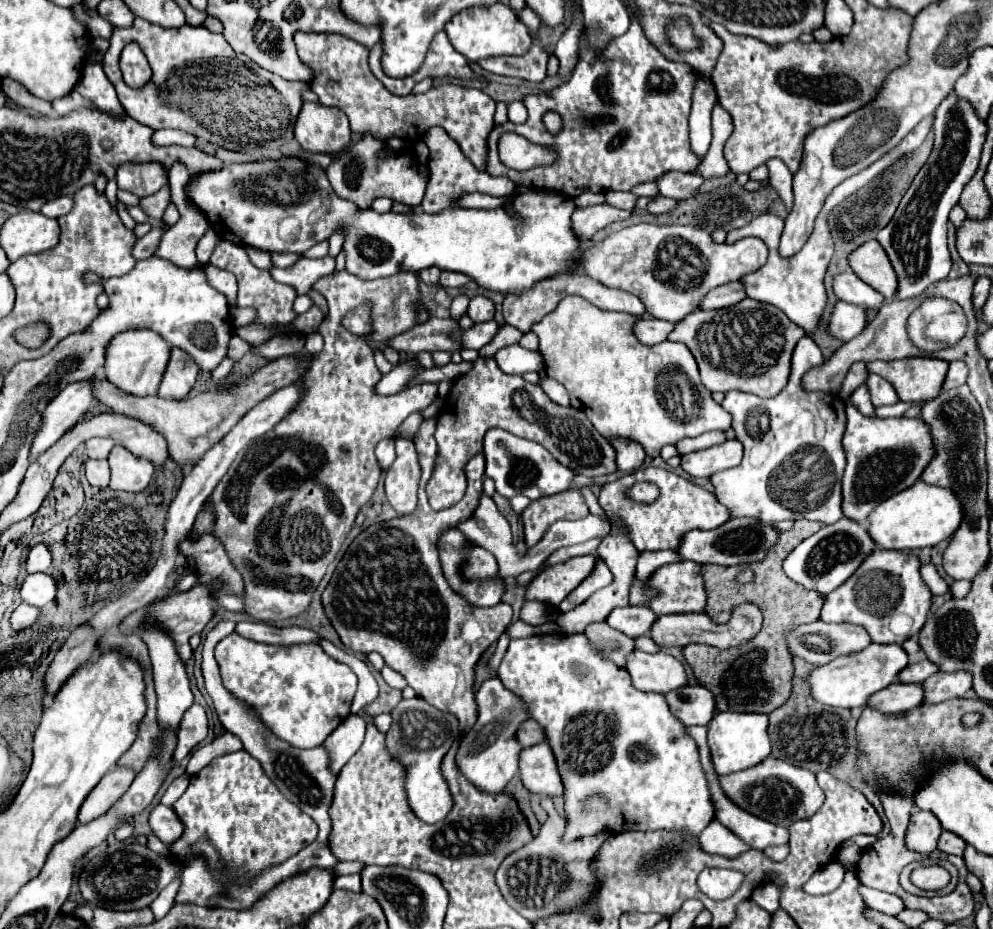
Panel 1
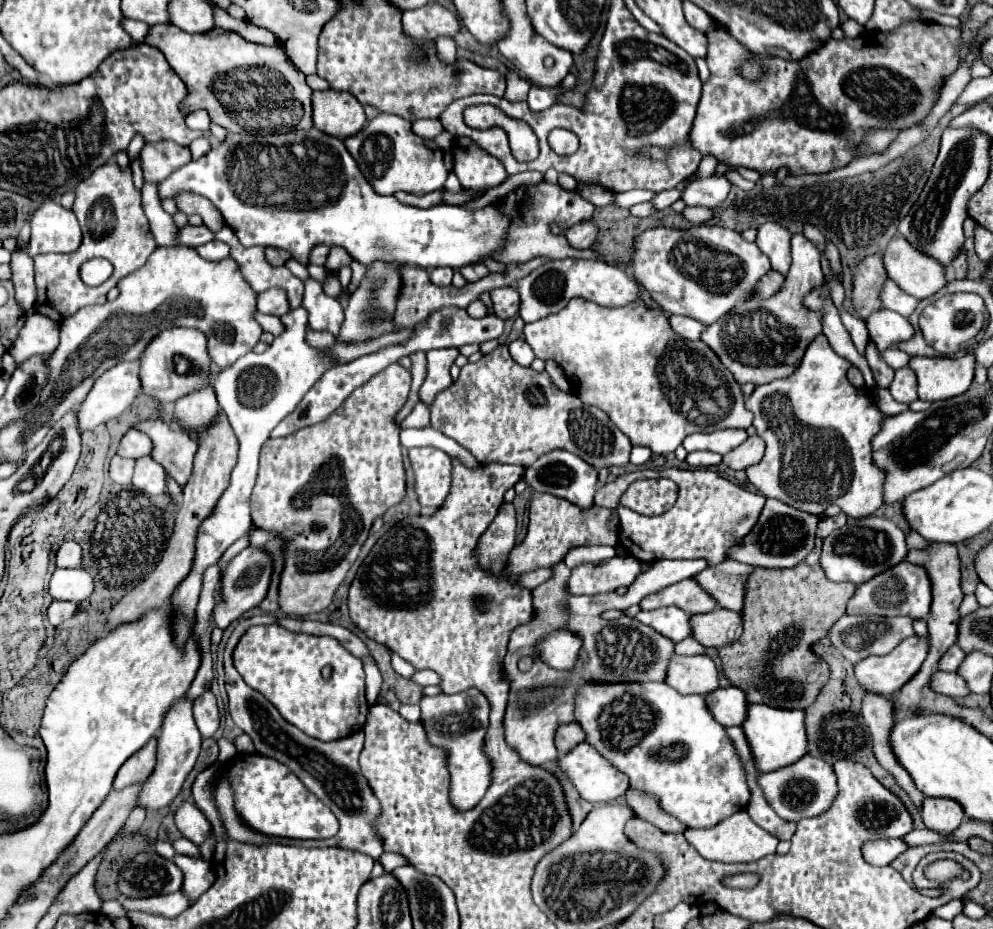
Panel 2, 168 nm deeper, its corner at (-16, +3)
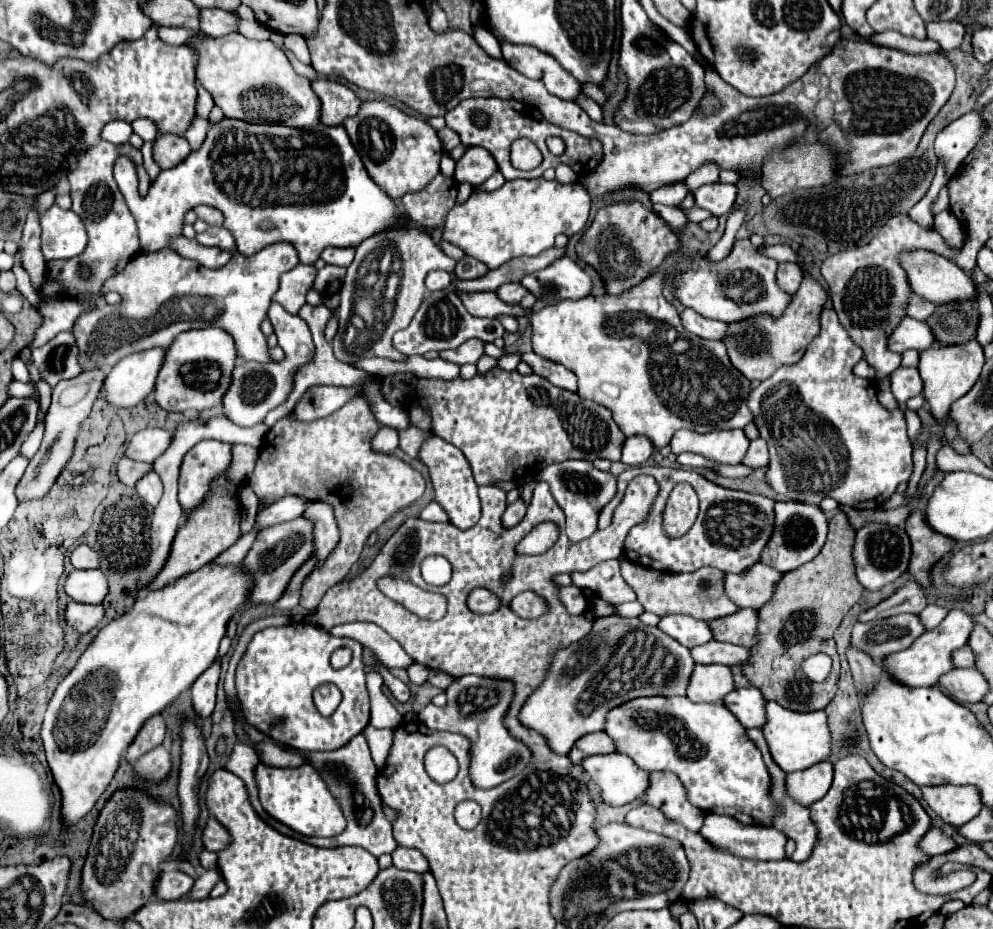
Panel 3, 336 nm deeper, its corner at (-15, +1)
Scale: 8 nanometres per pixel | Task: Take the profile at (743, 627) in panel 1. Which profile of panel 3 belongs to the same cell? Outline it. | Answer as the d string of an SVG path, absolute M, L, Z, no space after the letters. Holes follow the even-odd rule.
M741 609L731 617L721 617L719 621L711 621L711 631L715 633L717 641L737 643L743 647L757 645L757 611L755 609Z

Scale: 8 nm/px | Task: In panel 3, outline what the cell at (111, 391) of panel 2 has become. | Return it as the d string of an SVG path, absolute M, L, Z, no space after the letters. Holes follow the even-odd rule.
M149 349L141 353L131 353L121 359L107 375L103 397L115 405L115 409L135 407L141 403L153 389L159 369L165 361L167 349Z

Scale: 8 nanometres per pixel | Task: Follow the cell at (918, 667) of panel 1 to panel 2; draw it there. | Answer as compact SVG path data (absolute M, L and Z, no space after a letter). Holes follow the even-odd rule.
M952 645L946 653L944 653L944 657L938 661L938 669L940 671L956 671L956 667L964 661L964 651L960 651L960 647L958 645Z

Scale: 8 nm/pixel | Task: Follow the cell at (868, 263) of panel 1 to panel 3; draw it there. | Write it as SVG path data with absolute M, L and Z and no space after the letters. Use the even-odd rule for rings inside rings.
M915 251L915 253L903 253L901 257L903 269L907 269L907 277L911 281L913 293L921 295L923 299L935 303L935 305L947 305L947 303L963 303L963 301L977 301L977 285L975 279L959 269L953 261L947 261L945 257L939 257L937 253L925 253L925 251Z

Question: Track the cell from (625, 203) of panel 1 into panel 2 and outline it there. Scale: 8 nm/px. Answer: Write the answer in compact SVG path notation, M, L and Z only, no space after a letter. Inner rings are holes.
M668 189L668 191L660 191L654 195L654 199L650 201L654 205L656 211L662 211L666 207L670 207L674 201L680 199L680 189Z

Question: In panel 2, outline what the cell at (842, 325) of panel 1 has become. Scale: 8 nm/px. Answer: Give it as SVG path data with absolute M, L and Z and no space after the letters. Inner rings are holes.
M888 309L874 311L866 319L866 325L868 325L870 339L876 343L876 347L880 351L890 349L896 343L912 337L912 325L908 323L908 319L894 311L888 311Z

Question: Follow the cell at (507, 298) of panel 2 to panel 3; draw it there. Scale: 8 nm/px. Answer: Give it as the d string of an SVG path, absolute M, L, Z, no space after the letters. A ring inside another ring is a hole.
M505 283L497 289L497 293L499 297L503 297L503 301L511 301L515 305L527 305L527 309L537 303L537 297L531 291L527 291L521 283Z

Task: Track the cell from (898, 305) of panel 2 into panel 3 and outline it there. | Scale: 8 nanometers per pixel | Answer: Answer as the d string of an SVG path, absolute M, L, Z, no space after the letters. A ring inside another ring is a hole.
M911 295L909 307L907 307L907 315L909 317L915 317L919 321L927 321L933 313L935 313L935 305L931 301L921 299L919 295Z

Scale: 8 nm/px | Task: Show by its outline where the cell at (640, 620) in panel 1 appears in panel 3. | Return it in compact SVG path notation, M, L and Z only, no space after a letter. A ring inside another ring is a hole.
M665 615L659 623L659 629L689 649L713 639L709 623L693 619L689 615Z

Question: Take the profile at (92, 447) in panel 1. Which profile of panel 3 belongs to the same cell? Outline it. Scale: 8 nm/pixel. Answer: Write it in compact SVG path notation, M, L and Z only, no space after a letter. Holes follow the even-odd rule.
M143 429L135 433L129 441L125 455L135 461L153 463L155 457L163 455L173 441L173 433L165 429Z

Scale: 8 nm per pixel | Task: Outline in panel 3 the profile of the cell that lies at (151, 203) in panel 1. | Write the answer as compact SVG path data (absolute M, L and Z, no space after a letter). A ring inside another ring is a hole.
M199 205L199 207L195 207L193 211L197 213L197 217L199 217L199 219L203 219L203 221L205 221L205 223L209 223L209 225L223 225L223 221L225 221L223 213L221 213L219 209L215 209L215 207Z

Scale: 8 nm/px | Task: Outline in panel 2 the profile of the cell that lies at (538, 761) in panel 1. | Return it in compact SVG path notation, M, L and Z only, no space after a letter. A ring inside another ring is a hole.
M578 743L572 751L568 751L566 755L562 755L558 759L558 767L562 769L562 773L570 779L570 783L574 785L574 789L578 791L578 795L586 801L596 801L596 803L610 803L616 801L618 797L622 797L628 791L628 777L620 775L620 771L616 771L594 747L590 747L588 743Z

